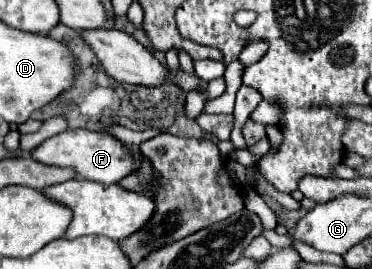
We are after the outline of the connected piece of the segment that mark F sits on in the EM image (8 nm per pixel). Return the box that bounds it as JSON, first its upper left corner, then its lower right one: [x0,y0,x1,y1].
[30,130,136,184]

